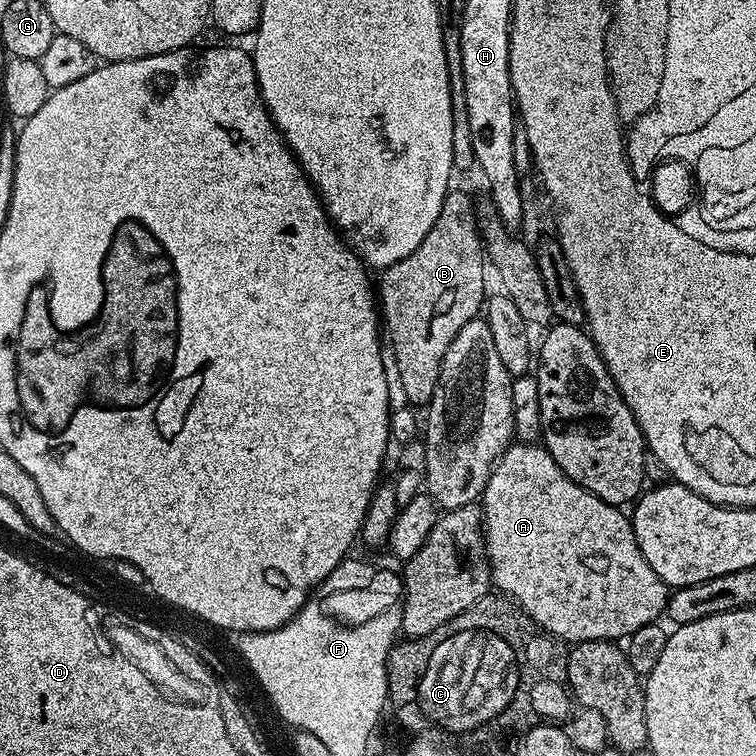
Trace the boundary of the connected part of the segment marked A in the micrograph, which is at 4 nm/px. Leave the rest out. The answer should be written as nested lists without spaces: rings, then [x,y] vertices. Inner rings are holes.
[[[513,442],[509,444],[508,449],[501,454],[500,459],[492,467],[492,473],[486,482],[482,497],[484,546],[488,557],[488,566],[492,574],[493,585],[497,589],[501,588],[501,586],[506,586],[506,554],[548,554],[548,552],[580,554],[584,558],[584,566],[590,568],[588,572],[592,576],[590,576],[590,580],[584,586],[586,598],[581,603],[581,607],[584,607],[584,610],[586,610],[584,614],[586,614],[586,620],[588,620],[588,622],[584,622],[584,624],[588,624],[588,628],[582,628],[582,630],[588,630],[588,632],[574,632],[574,634],[578,634],[578,642],[581,640],[622,640],[631,636],[634,630],[642,630],[642,626],[657,623],[665,615],[670,589],[668,585],[662,582],[662,578],[658,578],[658,574],[654,574],[654,570],[650,570],[650,562],[646,562],[646,558],[642,558],[642,550],[638,550],[637,539],[634,538],[631,519],[625,513],[623,515],[621,512],[623,511],[617,505],[602,502],[596,495],[590,494],[584,487],[575,484],[558,466],[558,462],[554,462],[554,458],[548,453],[548,449],[539,443]]]

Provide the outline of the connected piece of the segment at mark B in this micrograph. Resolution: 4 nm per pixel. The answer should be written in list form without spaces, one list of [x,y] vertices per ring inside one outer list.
[[[453,187],[442,202],[442,210],[438,210],[438,222],[430,226],[430,234],[422,238],[418,250],[414,250],[414,254],[406,254],[402,262],[394,262],[394,266],[379,273],[378,312],[382,317],[387,343],[388,340],[392,343],[392,352],[396,355],[396,372],[400,375],[401,386],[404,387],[403,399],[409,405],[431,404],[432,395],[438,386],[440,367],[446,358],[450,342],[454,342],[454,338],[458,338],[458,330],[462,330],[466,322],[477,319],[485,307],[486,249],[482,243],[480,226],[476,222],[476,210],[477,205],[472,204],[471,198],[462,189]]]

